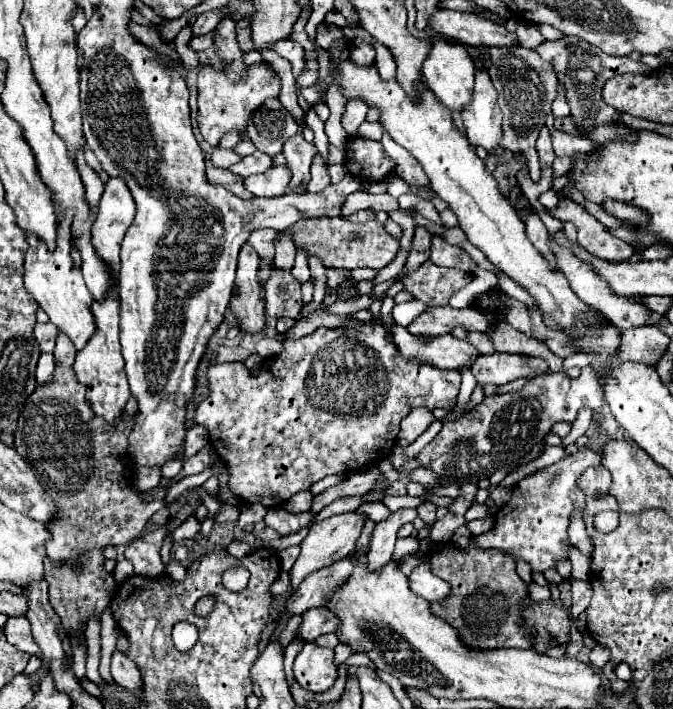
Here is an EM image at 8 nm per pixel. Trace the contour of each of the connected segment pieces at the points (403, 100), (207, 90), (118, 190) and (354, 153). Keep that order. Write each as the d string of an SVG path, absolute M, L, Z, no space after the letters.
M347 51L341 59L339 83L349 99L363 97L369 105L377 105L381 109L381 123L391 133L391 137L421 163L425 175L431 181L431 189L455 211L467 239L479 247L493 265L523 285L533 295L543 313L553 315L561 327L569 327L575 317L587 323L595 323L593 315L589 313L591 307L577 299L569 287L567 277L549 269L545 259L531 245L525 235L525 225L521 219L517 219L515 207L501 195L495 177L485 169L485 161L475 155L467 137L457 131L451 119L451 111L443 107L443 103L437 103L437 97L425 85L421 85L421 103L413 105L395 79L383 81L377 73L377 67L359 67L351 63Z
M253 63L247 67L245 75L241 75L239 81L231 81L225 71L215 69L213 65L199 65L197 71L197 123L203 139L211 145L217 147L219 139L227 135L229 131L237 131L243 139L247 137L245 127L253 111L261 107L267 99L275 99L281 95L281 77L277 71L267 65L267 63Z
M109 179L99 201L99 215L93 225L93 247L97 255L105 259L117 277L119 269L119 247L125 231L133 223L135 201L121 179Z
M349 137L351 141L347 141L347 157L346 159L346 167L351 175L358 177L367 181L367 179L362 179L362 173L375 173L375 177L387 177L391 171L393 171L393 167L395 167L395 163L393 163L393 159L383 151L383 147L381 147L381 143L377 143L377 141L369 141L369 139L361 139L361 137Z

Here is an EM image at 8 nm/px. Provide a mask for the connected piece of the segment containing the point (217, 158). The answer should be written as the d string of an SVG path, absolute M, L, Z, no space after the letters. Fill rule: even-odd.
M215 149L213 155L211 155L211 163L215 167L221 167L221 169L227 169L229 165L237 163L239 159L241 159L239 155L235 155L233 151L225 151L225 149Z

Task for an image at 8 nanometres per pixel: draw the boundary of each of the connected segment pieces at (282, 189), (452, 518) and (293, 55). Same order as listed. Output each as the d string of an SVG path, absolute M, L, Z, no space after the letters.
M277 155L273 157L273 167L265 173L247 177L245 187L255 197L275 197L275 195L283 195L289 191L289 181L291 181L291 171L287 169L285 159Z
M447 513L443 519L435 521L435 523L429 527L429 537L431 537L435 543L447 543L447 541L453 539L455 531L457 531L461 525L465 525L465 517Z
M281 39L277 43L273 43L271 47L275 53L279 53L281 57L285 57L291 67L293 67L293 77L299 79L305 73L305 59L303 59L303 47L291 39Z

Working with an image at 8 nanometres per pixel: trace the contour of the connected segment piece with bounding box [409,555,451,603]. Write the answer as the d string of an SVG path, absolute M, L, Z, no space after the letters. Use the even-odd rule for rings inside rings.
M419 557L419 565L411 571L409 575L409 587L415 595L431 601L431 603L441 603L449 593L451 585L431 573L431 559L429 557Z

